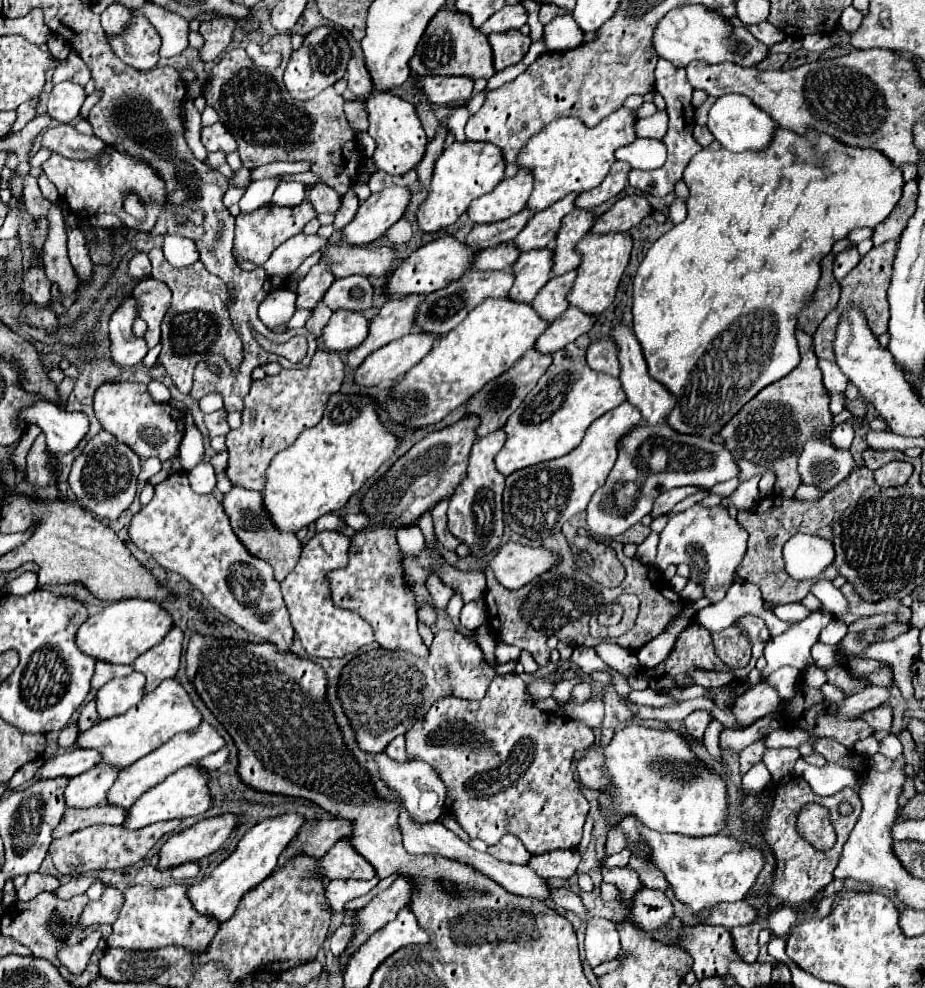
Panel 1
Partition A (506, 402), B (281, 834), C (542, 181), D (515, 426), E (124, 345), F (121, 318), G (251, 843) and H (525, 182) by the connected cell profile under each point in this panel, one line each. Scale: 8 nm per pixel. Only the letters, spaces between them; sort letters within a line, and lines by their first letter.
A
B G
C
D
E F
H

